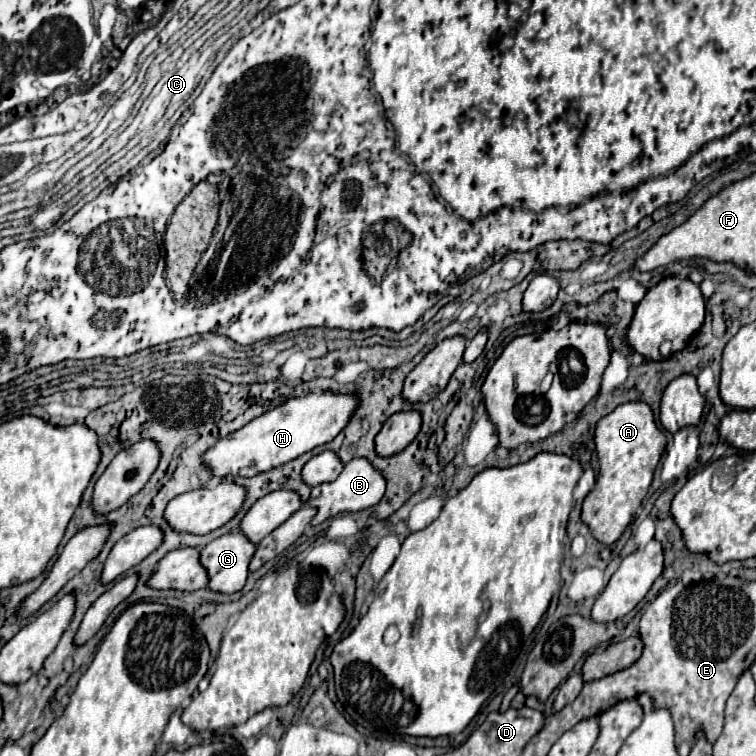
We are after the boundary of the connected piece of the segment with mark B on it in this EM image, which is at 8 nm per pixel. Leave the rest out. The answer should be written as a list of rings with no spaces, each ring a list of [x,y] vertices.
[[[355,458],[351,462],[345,464],[343,472],[337,476],[337,480],[333,482],[325,482],[319,484],[311,490],[311,498],[309,504],[315,506],[319,512],[317,516],[311,520],[311,524],[321,524],[331,516],[343,514],[343,512],[359,512],[359,510],[367,510],[371,506],[375,506],[385,494],[385,480],[383,474],[369,462],[363,458]]]

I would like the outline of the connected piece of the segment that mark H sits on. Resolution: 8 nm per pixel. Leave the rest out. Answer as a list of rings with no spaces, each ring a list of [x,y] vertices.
[[[323,390],[319,394],[307,394],[303,398],[291,398],[285,404],[265,412],[263,416],[251,420],[237,432],[221,438],[213,448],[205,452],[205,464],[211,468],[213,476],[255,476],[259,472],[287,464],[301,454],[313,450],[315,446],[331,442],[351,420],[351,412],[359,406],[359,396],[337,394]]]

